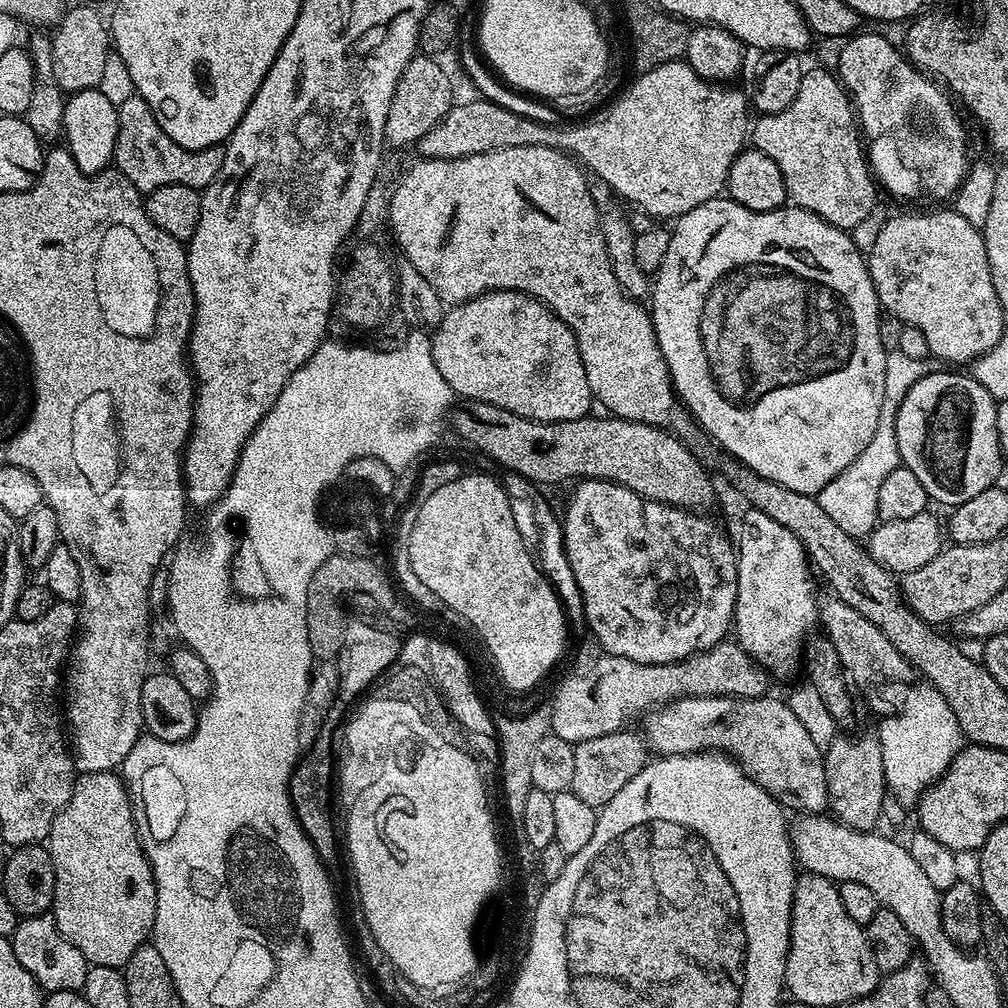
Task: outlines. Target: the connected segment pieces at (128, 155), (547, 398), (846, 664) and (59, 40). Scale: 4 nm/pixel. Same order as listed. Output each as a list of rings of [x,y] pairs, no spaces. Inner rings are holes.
[[[132,95],[118,107],[118,142],[114,157],[115,171],[121,172],[141,194],[152,192],[158,186],[190,186],[203,190],[218,178],[224,161],[224,144],[215,144],[202,150],[178,146],[154,118],[150,106],[141,96]]]
[[[483,292],[481,296],[476,296],[474,299],[466,301],[465,304],[453,304],[445,311],[440,324],[431,333],[430,339],[434,366],[438,366],[438,371],[442,374],[442,378],[446,378],[452,393],[457,397],[465,396],[465,401],[477,400],[493,404],[502,410],[510,410],[514,414],[525,416],[531,420],[573,420],[589,415],[593,411],[594,397],[588,385],[586,370],[578,350],[578,342],[574,338],[570,326],[566,326],[566,322],[562,322],[562,318],[555,316],[541,300],[535,300],[532,296],[527,296],[525,292]]]
[[[829,595],[827,599],[819,601],[818,624],[823,635],[827,636],[830,642],[834,642],[834,650],[838,650],[844,675],[857,693],[864,692],[874,711],[880,712],[879,714],[891,713],[902,696],[900,680],[913,679],[912,665],[896,649],[894,642],[890,642],[890,638],[886,638],[886,634],[882,634],[882,630],[874,626],[874,622],[870,622],[870,618],[862,618],[858,610],[846,606],[846,602],[842,602],[837,596]]]
[[[72,8],[61,15],[51,33],[54,78],[66,94],[98,88],[110,55],[110,28],[105,17],[95,8]]]

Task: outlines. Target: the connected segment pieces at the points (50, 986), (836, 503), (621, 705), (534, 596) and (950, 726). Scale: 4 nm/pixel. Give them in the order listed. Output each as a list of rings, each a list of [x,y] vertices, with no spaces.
[[[50,914],[42,916],[25,916],[12,931],[14,954],[18,954],[18,962],[30,970],[33,978],[40,983],[45,993],[80,992],[86,982],[86,974],[90,967],[88,959],[58,930],[56,920]]]
[[[899,350],[888,353],[886,358],[886,390],[882,402],[882,414],[878,418],[878,430],[874,430],[874,438],[870,438],[866,450],[862,450],[862,454],[858,454],[858,458],[854,458],[854,462],[850,466],[846,466],[846,470],[842,470],[842,474],[838,474],[838,478],[834,478],[818,493],[822,510],[826,510],[826,514],[830,514],[830,518],[834,518],[834,522],[838,522],[838,526],[842,526],[842,530],[846,530],[846,534],[857,538],[867,538],[871,536],[873,528],[880,520],[878,490],[882,486],[883,480],[886,479],[886,474],[890,474],[890,470],[901,467],[898,438],[896,437],[896,411],[902,398],[906,398],[910,386],[914,386],[914,382],[918,382],[918,378],[922,378],[925,371],[925,361],[906,358],[906,354],[902,354]]]
[[[728,638],[710,650],[669,664],[643,664],[630,658],[601,654],[594,666],[569,672],[550,701],[551,735],[573,746],[586,738],[602,738],[602,734],[619,732],[631,716],[643,717],[687,696],[737,696],[740,700],[749,700],[769,691],[769,677],[750,659],[746,650]]]
[[[469,471],[463,476],[454,478],[454,482],[446,482],[446,486],[438,486],[434,494],[423,497],[419,502],[420,509],[415,509],[412,518],[412,529],[408,545],[410,546],[410,566],[414,566],[414,574],[437,598],[441,605],[452,612],[457,612],[474,631],[480,635],[482,643],[488,647],[488,652],[492,655],[492,660],[496,663],[496,668],[500,671],[500,676],[504,679],[504,684],[508,688],[513,688],[516,692],[524,692],[527,688],[532,688],[556,663],[560,660],[560,655],[564,652],[564,632],[566,633],[566,621],[564,619],[564,608],[560,605],[560,600],[556,596],[556,591],[549,584],[547,576],[544,575],[539,563],[528,553],[528,548],[524,545],[524,536],[520,533],[520,528],[516,525],[516,516],[512,513],[513,501],[504,490],[504,485],[499,479],[492,476],[483,476],[480,472]]]
[[[913,683],[913,688],[903,693],[898,707],[881,719],[884,721],[878,729],[884,783],[887,791],[897,796],[905,806],[919,801],[924,791],[947,772],[950,762],[962,747],[958,718],[954,718],[954,710],[946,706],[946,698],[942,698],[932,684],[919,683]]]

